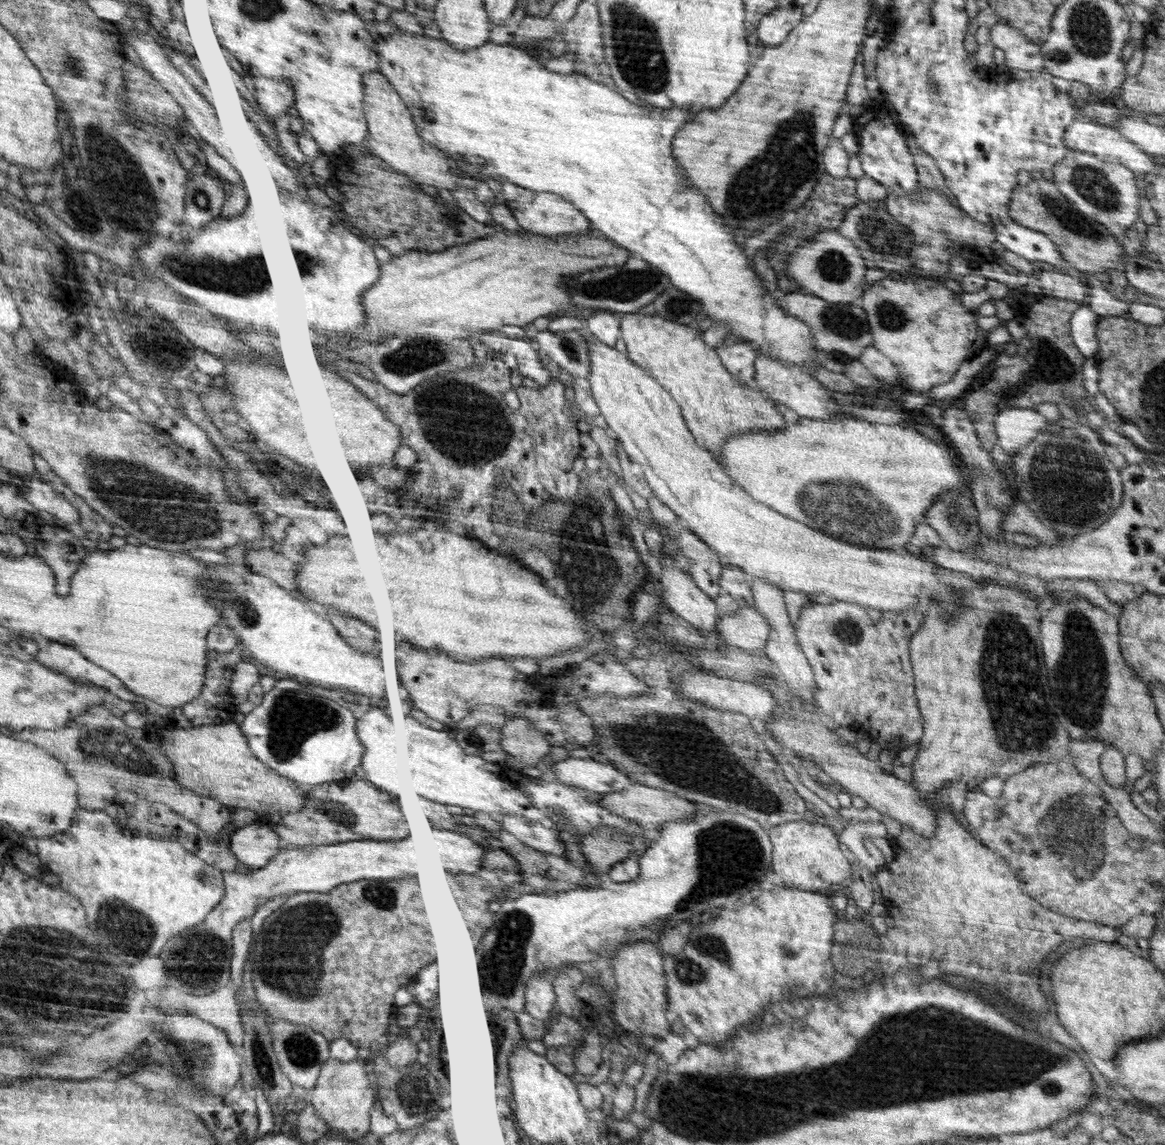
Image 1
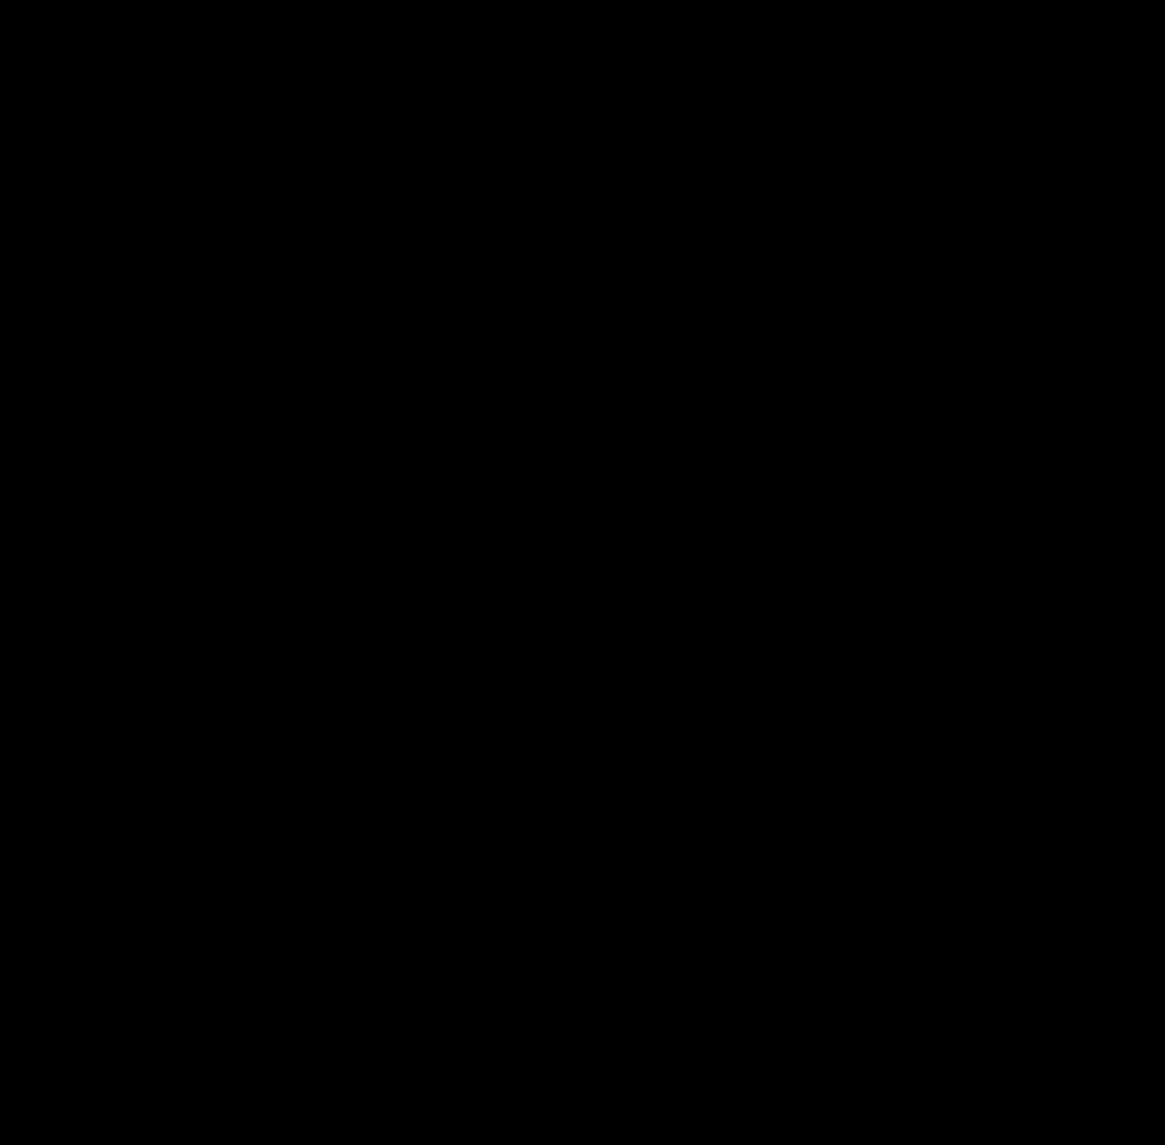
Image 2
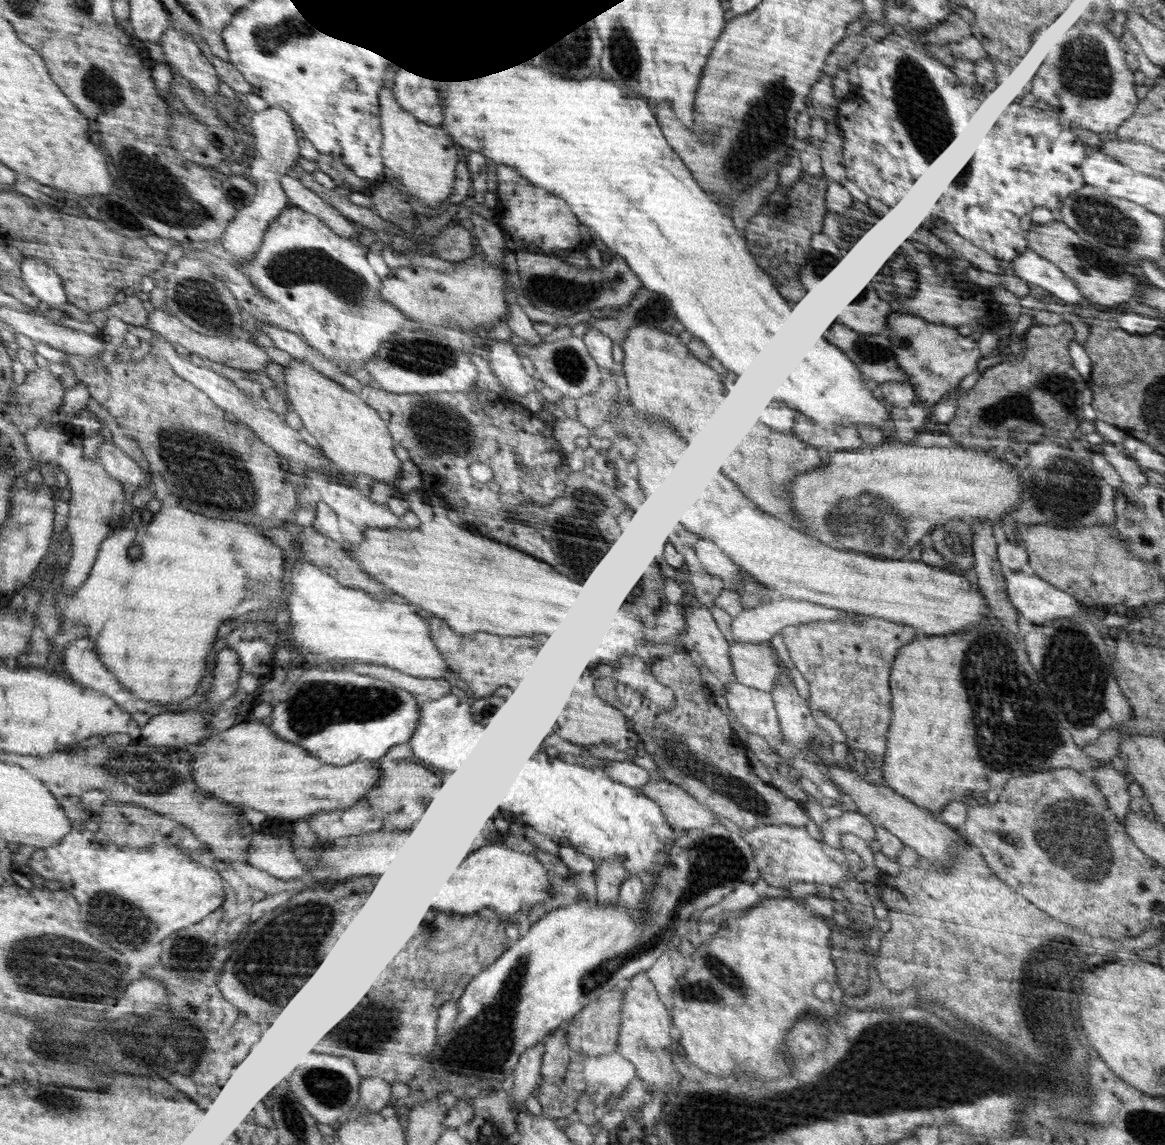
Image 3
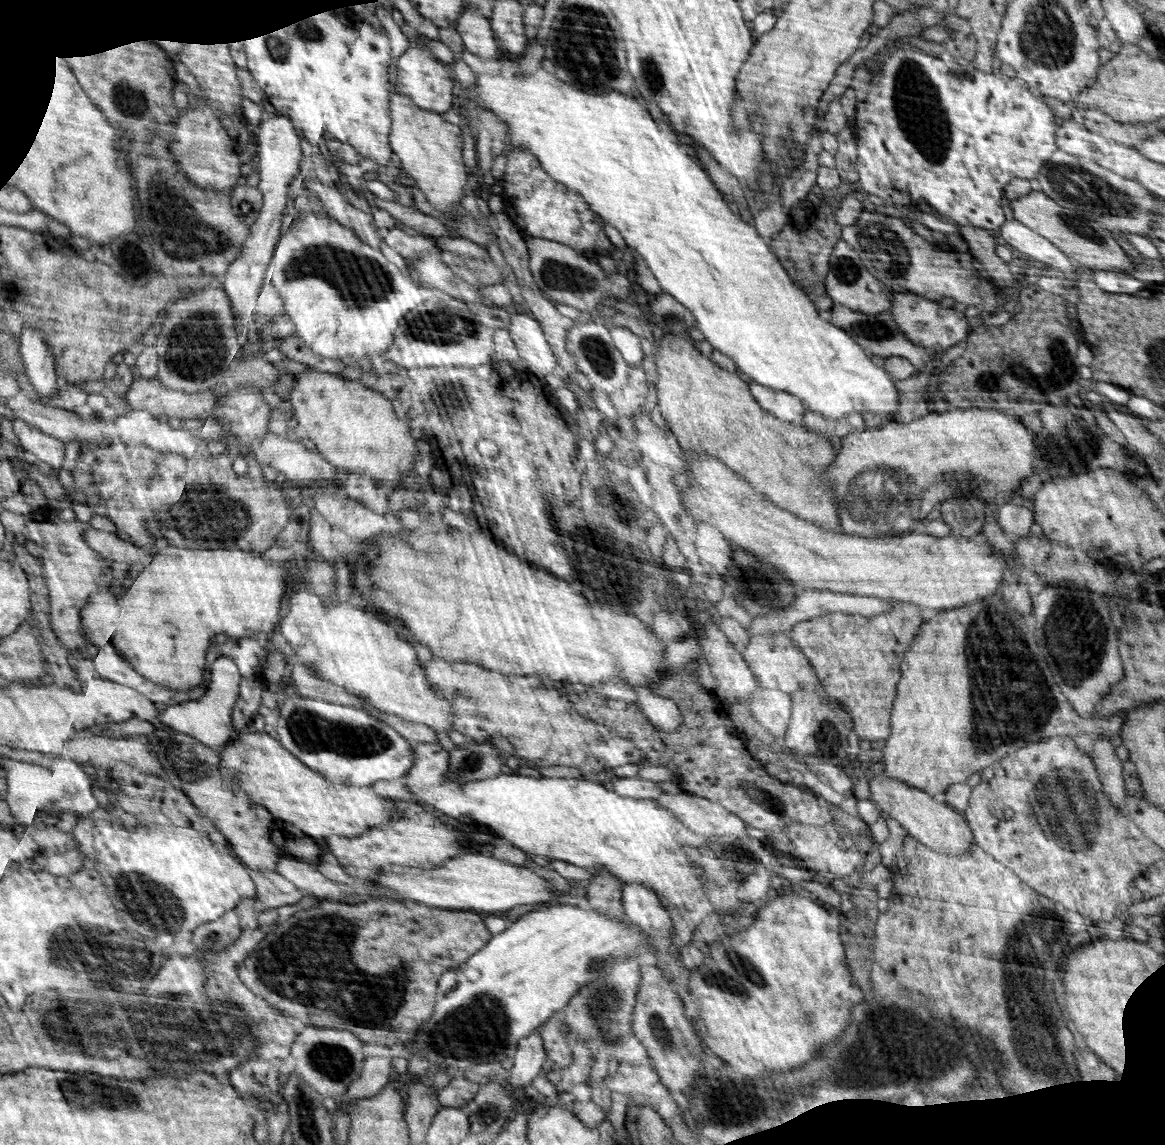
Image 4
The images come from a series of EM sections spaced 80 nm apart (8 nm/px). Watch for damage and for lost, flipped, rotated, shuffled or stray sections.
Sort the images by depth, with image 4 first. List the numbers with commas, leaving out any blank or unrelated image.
4, 3, 1

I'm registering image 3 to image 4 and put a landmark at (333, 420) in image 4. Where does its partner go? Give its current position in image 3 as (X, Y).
(337, 426)

